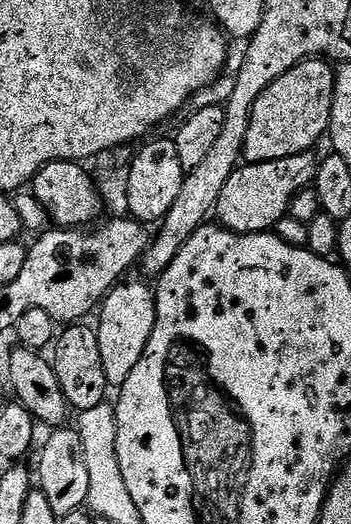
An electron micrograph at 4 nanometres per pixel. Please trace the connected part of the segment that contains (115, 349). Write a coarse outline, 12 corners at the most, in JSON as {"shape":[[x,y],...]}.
{"shape":[[127,279],[97,313],[101,364],[121,387],[157,319],[154,288]]}

